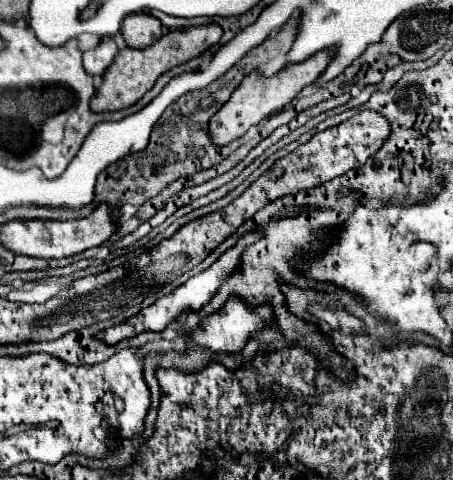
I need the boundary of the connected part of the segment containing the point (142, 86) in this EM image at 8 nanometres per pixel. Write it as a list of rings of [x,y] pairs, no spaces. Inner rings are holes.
[[[207,24],[207,26],[199,26],[199,28],[169,32],[161,40],[157,40],[153,46],[147,46],[143,50],[133,50],[133,48],[119,50],[113,64],[105,70],[99,90],[91,98],[91,110],[93,112],[113,112],[113,110],[123,110],[123,108],[133,106],[145,92],[149,92],[153,88],[155,80],[163,72],[201,56],[207,48],[211,48],[213,44],[219,42],[221,34],[223,34],[223,30],[217,24]]]

